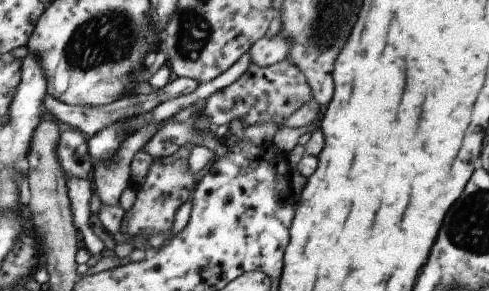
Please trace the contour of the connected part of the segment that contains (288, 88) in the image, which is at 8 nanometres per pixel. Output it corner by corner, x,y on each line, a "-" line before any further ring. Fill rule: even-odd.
286,60
267,67
252,63
235,83
209,96
205,108
196,117
206,117
211,126
221,130
232,120
240,120
244,128
272,120
280,130
286,127
285,119
312,98
306,75
294,63

